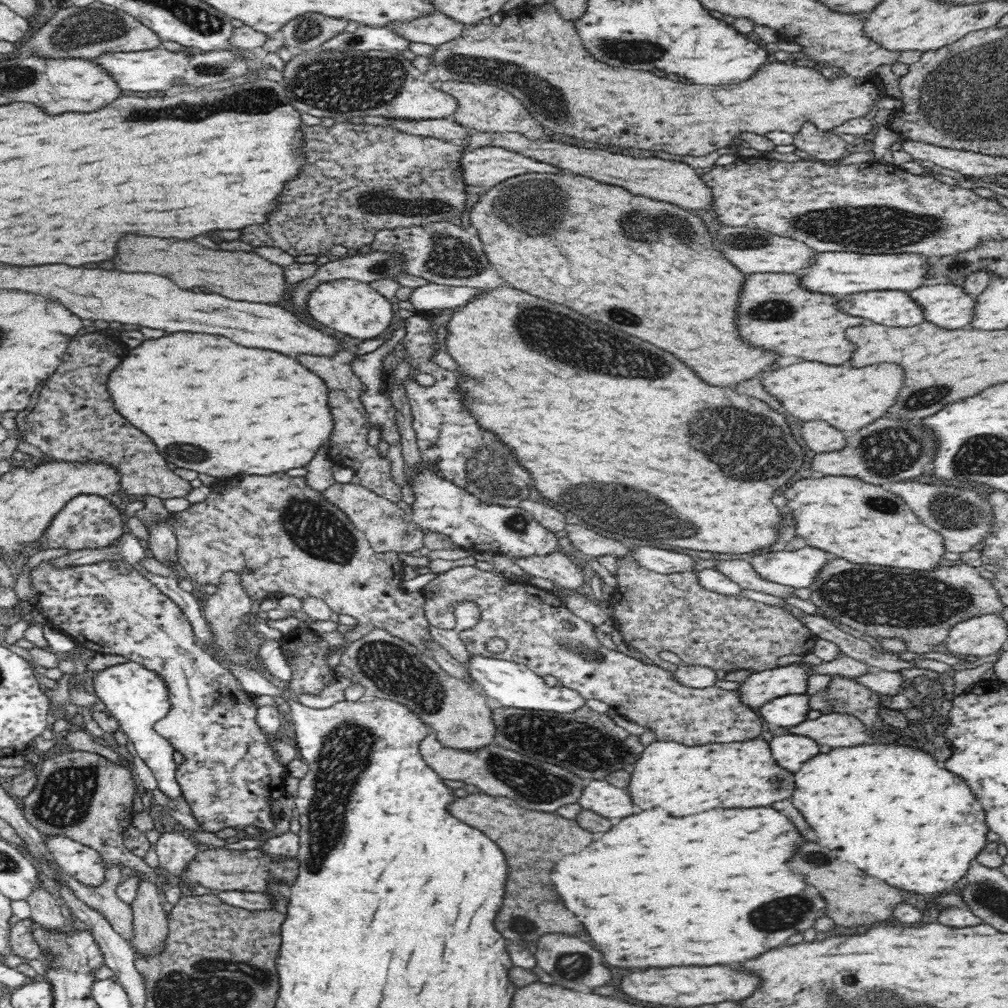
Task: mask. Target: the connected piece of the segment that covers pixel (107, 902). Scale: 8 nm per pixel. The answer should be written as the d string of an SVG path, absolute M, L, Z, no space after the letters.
M112 866L105 870L104 882L98 886L85 887L72 877L68 877L68 879L74 892L92 908L99 912L103 911L113 929L129 940L129 936L132 935L133 912L130 905L123 902L116 894L120 877L120 866Z

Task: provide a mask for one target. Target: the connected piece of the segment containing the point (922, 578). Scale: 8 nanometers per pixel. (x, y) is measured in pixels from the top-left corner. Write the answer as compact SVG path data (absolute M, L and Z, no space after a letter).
M840 558L826 560L820 570L812 576L812 583L808 586L811 595L808 601L818 608L818 618L828 620L838 628L852 628L866 636L872 636L878 641L896 639L904 645L904 650L912 654L926 654L934 646L938 646L946 638L948 630L962 620L972 617L997 614L1005 606L996 599L996 591L988 579L979 575L980 569L968 565L937 565L926 571L904 570L884 566L860 566L850 564Z

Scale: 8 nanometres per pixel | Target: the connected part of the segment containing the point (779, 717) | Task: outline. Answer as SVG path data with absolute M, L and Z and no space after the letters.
M803 693L779 697L758 710L758 714L761 714L766 722L780 727L790 727L807 719L807 714L811 712L808 695Z

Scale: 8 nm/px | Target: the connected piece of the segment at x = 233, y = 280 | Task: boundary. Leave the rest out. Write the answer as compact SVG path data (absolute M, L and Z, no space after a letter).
M128 234L120 240L118 250L124 250L122 254L128 254L128 258L124 258L122 254L116 254L112 258L112 264L118 272L162 274L174 280L184 290L204 288L204 290L210 290L212 294L220 294L230 300L248 300L248 302L272 305L285 298L284 290L288 288L284 286L280 266L274 266L260 256L250 256L242 252L230 252L230 254L216 252L216 250L196 246L196 242L190 242L190 240L146 238L146 236Z

